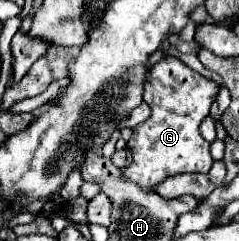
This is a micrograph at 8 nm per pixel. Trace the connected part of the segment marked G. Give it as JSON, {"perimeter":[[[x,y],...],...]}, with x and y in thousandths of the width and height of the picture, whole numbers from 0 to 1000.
{"perimeter":[[[686,241],[661,266],[636,274],[636,307],[619,307],[603,423],[636,448],[636,481],[561,531],[552,573],[536,581],[536,622],[552,631],[552,680],[510,705],[510,730],[561,763],[586,772],[603,797],[644,797],[644,780],[686,755],[695,739],[753,722],[753,714],[870,714],[887,697],[887,647],[879,647],[879,598],[837,564],[828,523],[870,481],[879,432],[895,423],[895,398],[912,382],[904,340],[837,315],[828,299],[795,290],[770,257],[745,241]]]}

